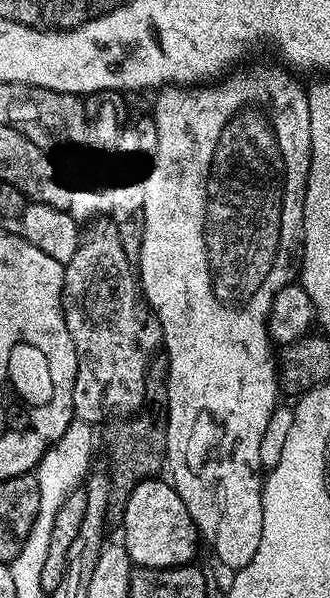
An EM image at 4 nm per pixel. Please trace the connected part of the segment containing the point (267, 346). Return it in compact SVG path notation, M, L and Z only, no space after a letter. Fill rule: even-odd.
M251 66L248 70L244 68L236 69L234 72L228 73L218 84L199 84L194 88L184 88L177 85L164 86L154 95L155 111L153 117L157 124L157 152L154 158L150 159L151 166L145 170L143 183L145 184L145 212L143 213L143 239L141 240L141 252L137 259L137 278L141 283L141 294L151 305L151 310L155 313L155 318L159 321L159 330L163 333L163 346L165 357L167 359L167 456L165 459L166 469L171 469L169 475L170 481L173 483L176 492L181 496L181 500L185 504L185 508L189 508L189 516L195 521L195 528L200 539L203 538L209 545L215 549L215 554L228 566L231 572L237 571L245 564L249 564L249 560L253 560L253 552L257 552L257 544L261 544L261 520L263 519L263 479L261 473L261 457L260 445L261 436L268 427L269 418L273 416L273 412L281 402L281 387L279 384L279 372L277 369L277 358L271 349L273 343L270 336L267 335L267 317L269 316L269 308L273 304L273 296L277 296L277 292L281 292L283 286L290 286L296 279L303 260L303 243L301 241L301 204L305 200L305 192L307 191L307 177L309 176L309 168L311 167L311 137L309 136L309 100L307 99L307 90L298 82L300 79L296 77L290 69L279 66Z

